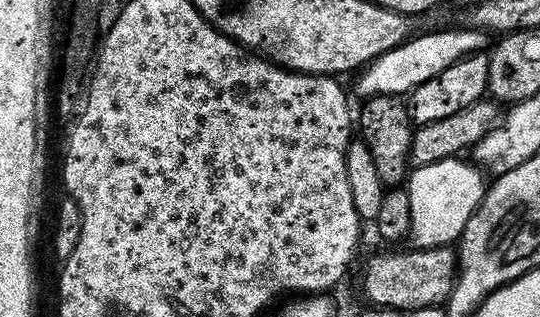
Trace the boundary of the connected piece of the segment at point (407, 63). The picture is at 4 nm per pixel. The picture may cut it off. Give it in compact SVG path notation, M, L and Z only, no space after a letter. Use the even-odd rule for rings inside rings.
M466 27L466 29L442 29L426 33L418 37L411 36L394 49L373 60L360 74L356 89L363 98L374 95L406 95L420 84L424 84L430 77L468 55L479 54L487 50L490 37L480 28Z

